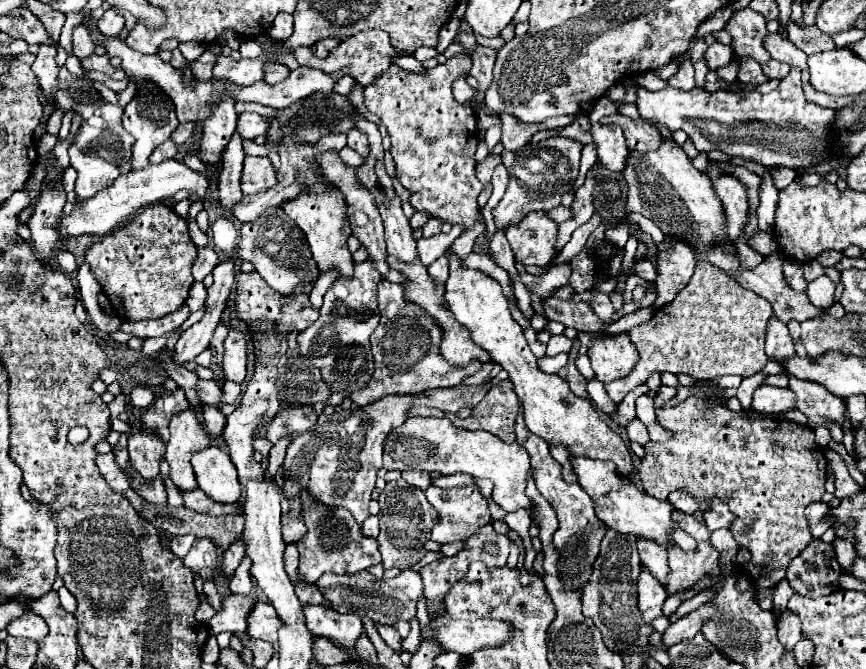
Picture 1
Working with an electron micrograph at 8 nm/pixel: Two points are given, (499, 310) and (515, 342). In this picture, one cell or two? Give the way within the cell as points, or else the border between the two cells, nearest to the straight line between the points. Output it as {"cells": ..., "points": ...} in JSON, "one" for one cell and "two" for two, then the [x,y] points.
{"cells":"one","points":[[508,326]]}

